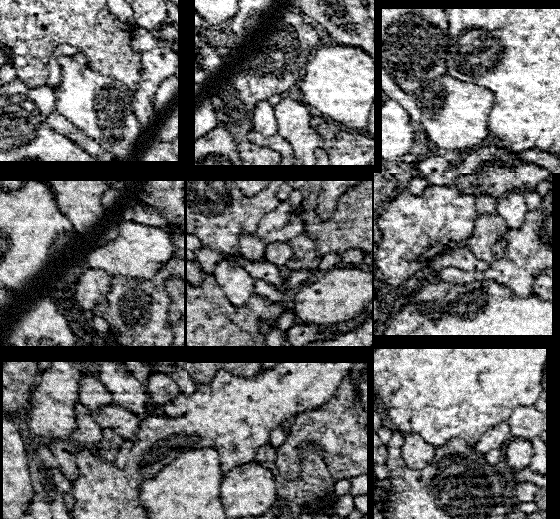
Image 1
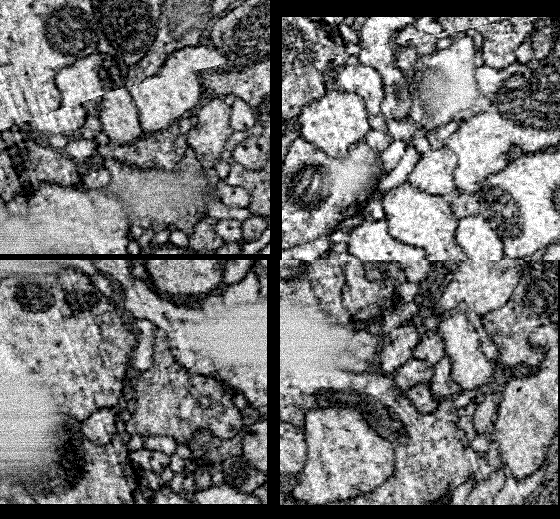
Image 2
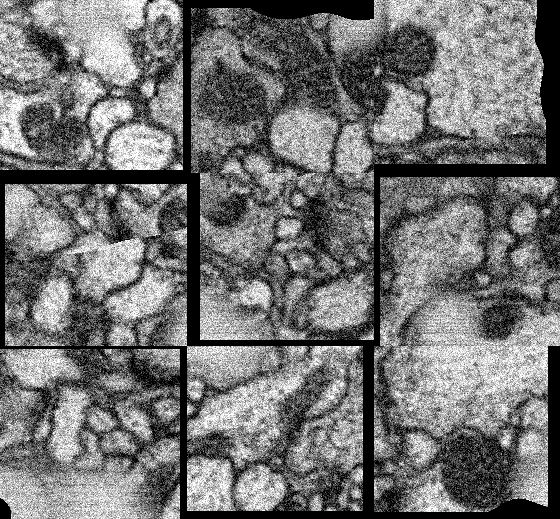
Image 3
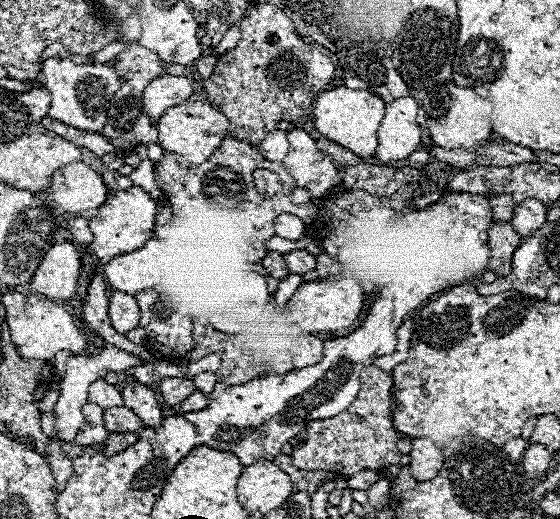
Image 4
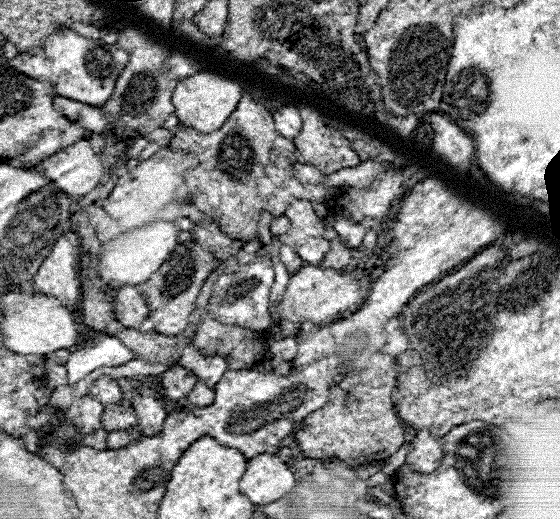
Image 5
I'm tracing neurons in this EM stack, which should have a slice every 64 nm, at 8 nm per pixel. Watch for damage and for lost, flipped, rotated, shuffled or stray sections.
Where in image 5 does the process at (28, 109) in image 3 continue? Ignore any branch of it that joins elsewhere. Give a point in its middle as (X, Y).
(82, 71)

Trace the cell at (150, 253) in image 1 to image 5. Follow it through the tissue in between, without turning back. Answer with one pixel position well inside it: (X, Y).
(134, 257)

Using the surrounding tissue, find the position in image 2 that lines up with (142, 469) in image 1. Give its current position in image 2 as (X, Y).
(390, 422)

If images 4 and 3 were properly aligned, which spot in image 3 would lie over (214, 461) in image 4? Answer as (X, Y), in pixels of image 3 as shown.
(208, 468)

